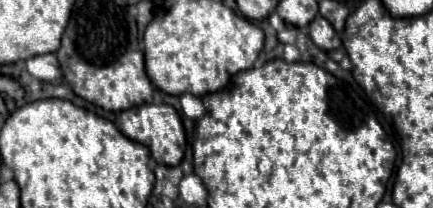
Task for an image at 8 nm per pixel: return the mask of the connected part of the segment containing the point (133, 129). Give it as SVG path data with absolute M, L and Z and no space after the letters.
M168 104L134 106L130 110L120 112L118 120L120 120L122 134L126 134L126 138L130 138L134 142L144 144L158 164L164 164L164 166L178 166L180 164L180 160L184 156L184 148L186 148L186 136L184 136L182 120L172 106L168 106Z

